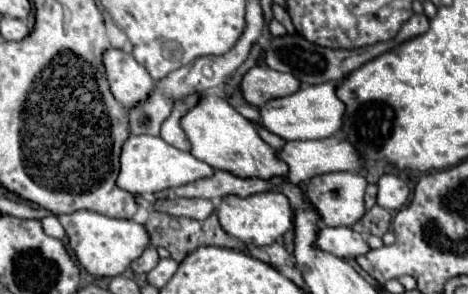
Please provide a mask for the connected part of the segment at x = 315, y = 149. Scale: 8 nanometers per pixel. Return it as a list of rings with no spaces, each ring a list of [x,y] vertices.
[[[331,136],[325,140],[297,140],[297,142],[287,142],[283,150],[279,150],[279,158],[289,164],[289,176],[287,180],[293,184],[301,184],[305,180],[311,180],[313,176],[327,174],[327,172],[337,172],[337,170],[357,170],[365,164],[359,154],[355,154],[355,146],[347,142],[343,136]]]

